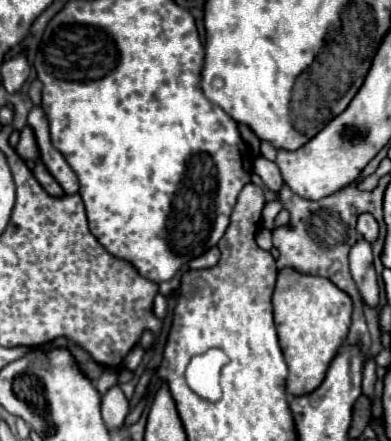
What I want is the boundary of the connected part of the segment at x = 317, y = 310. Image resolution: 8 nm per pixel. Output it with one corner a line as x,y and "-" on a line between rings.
280,269
272,303
279,345
288,365
286,391
290,395
306,395
322,383
332,357
346,341
352,299
332,281
326,281
326,277
302,275
294,269

